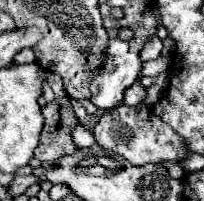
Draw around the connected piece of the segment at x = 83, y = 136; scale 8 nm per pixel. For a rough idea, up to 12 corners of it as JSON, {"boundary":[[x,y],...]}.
{"boundary":[[84,123],[72,129],[76,147],[92,147],[96,143],[92,131]]}

